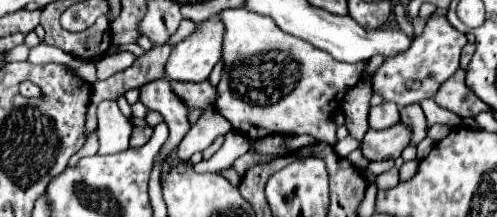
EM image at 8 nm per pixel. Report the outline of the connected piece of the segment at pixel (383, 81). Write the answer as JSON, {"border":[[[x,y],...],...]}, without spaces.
{"border":[[[434,16],[426,22],[426,28],[420,36],[414,38],[412,48],[404,54],[386,58],[382,66],[374,72],[374,92],[382,94],[386,102],[394,102],[398,106],[416,104],[418,100],[432,98],[440,84],[452,76],[458,68],[460,50],[466,44],[466,36],[458,32],[446,16]]]}

